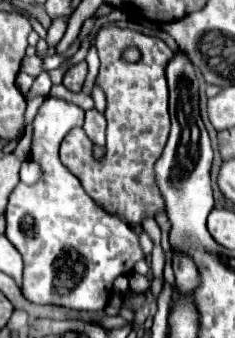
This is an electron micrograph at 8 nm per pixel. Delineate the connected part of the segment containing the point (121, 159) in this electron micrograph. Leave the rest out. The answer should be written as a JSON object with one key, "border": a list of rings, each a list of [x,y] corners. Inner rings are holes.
{"border":[[[118,26],[100,28],[96,34],[96,48],[100,56],[98,86],[106,94],[106,152],[102,158],[96,158],[90,138],[82,130],[72,130],[60,146],[60,160],[78,176],[84,190],[98,204],[106,206],[108,212],[116,212],[128,224],[142,224],[146,218],[156,218],[158,212],[164,212],[164,198],[156,188],[154,164],[164,150],[170,132],[164,68],[172,58],[172,50],[156,36]],[[114,34],[130,34],[130,38],[112,38]],[[130,46],[140,50],[140,60],[134,64],[126,62],[122,56],[124,48]]]}

